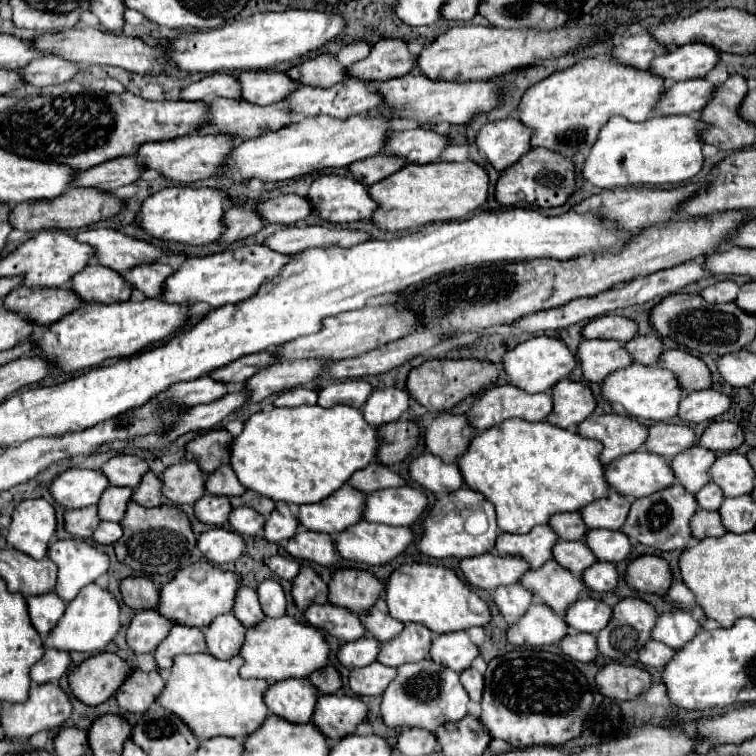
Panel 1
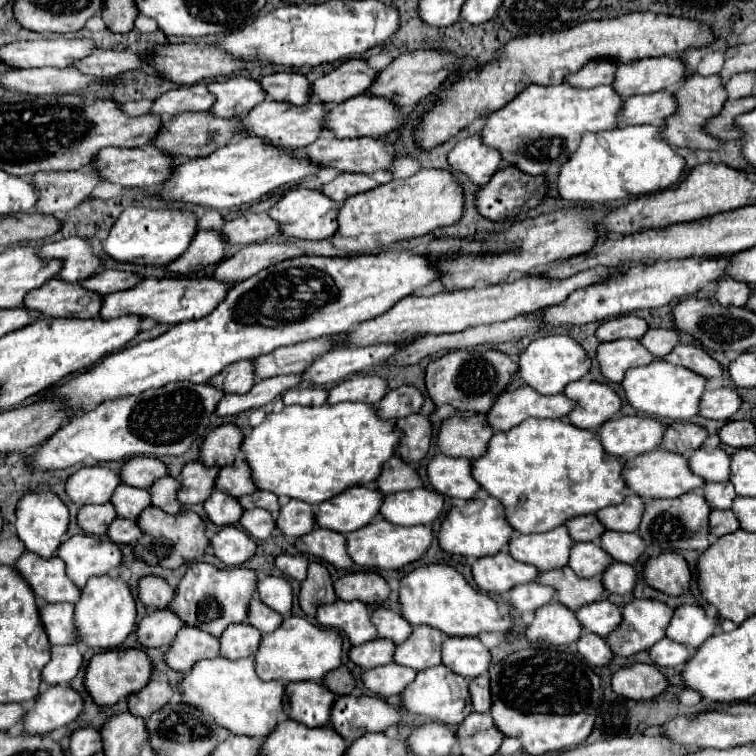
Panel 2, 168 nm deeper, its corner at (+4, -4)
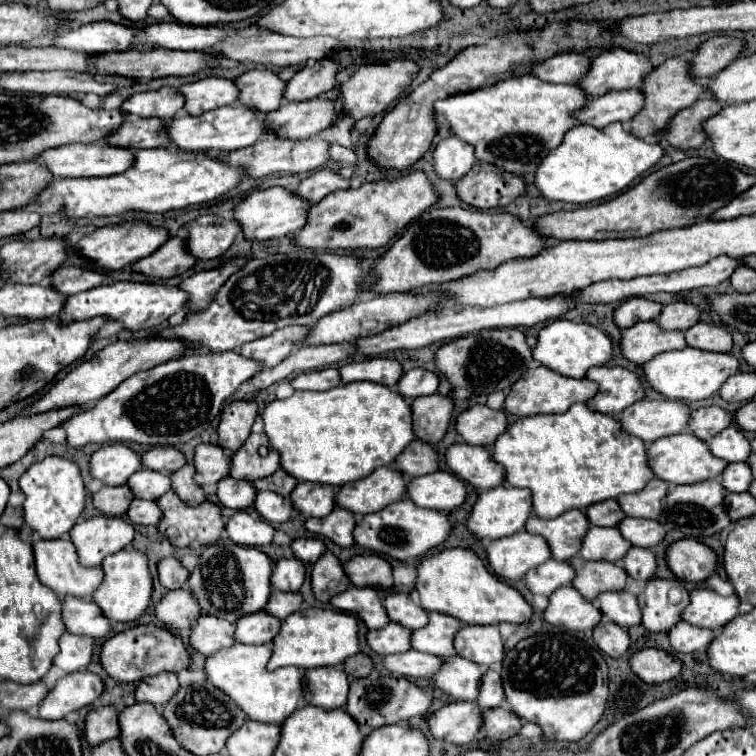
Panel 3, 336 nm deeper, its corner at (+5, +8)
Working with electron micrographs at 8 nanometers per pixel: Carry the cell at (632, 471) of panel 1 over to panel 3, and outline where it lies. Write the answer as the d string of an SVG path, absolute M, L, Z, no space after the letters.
M681 432L675 436L665 436L655 440L647 448L647 456L657 478L669 484L691 484L691 482L703 482L709 478L719 478L729 464L727 460L723 458L719 460L717 456L713 456L709 446L701 438L697 438L693 432Z

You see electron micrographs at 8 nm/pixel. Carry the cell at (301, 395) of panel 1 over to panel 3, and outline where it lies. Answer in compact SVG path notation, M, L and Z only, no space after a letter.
M329 366L323 370L299 374L297 378L291 380L291 384L295 390L329 390L341 384L341 376L339 376L339 368Z

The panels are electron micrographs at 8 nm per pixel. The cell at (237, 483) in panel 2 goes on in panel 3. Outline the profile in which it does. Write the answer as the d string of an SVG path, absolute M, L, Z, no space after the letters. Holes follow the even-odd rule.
M251 434L247 442L233 454L233 464L231 464L231 476L239 480L257 480L257 478L247 478L247 476L271 476L277 468L281 466L279 462L279 452L269 446L269 438L265 434ZM267 446L267 452L259 452L259 448Z

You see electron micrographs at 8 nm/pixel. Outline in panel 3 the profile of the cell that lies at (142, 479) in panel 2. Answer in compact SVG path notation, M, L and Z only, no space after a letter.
M155 446L147 452L143 452L143 466L153 468L153 470L161 470L167 474L177 472L181 466L185 466L185 454L173 446Z

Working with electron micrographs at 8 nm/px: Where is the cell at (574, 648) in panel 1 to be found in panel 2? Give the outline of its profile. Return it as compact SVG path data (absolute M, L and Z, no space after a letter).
M584 632L578 638L576 650L590 666L606 666L610 662L610 658L612 658L612 652L610 652L610 648L606 648L604 638L594 636L590 632Z

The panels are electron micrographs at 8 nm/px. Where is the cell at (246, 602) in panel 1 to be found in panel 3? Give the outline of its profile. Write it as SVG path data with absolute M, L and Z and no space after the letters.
M271 592L269 602L265 606L265 610L273 616L277 616L279 620L285 620L289 614L297 612L303 606L303 596L299 592Z

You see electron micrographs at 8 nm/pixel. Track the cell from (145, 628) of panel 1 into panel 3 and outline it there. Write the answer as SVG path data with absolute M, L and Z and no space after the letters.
M169 590L167 596L163 596L161 602L155 606L155 614L167 628L187 630L197 624L201 616L201 606L189 590Z

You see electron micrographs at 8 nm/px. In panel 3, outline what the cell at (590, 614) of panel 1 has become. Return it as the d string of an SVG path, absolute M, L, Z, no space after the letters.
M627 590L603 592L597 600L599 600L601 612L609 620L621 624L623 628L641 624L641 608L637 604L637 596L633 596L631 592L627 592Z

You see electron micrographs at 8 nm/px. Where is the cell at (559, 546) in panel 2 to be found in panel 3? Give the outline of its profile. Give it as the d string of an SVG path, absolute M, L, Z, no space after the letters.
M573 510L573 512L561 514L553 520L533 516L527 520L525 530L533 532L533 534L541 534L547 540L555 560L569 560L579 552L589 526L591 524L589 524L585 512Z

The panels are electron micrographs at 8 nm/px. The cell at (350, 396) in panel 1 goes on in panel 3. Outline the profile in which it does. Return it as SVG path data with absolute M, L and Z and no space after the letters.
M367 358L361 362L349 362L339 368L343 382L355 380L371 380L377 384L385 384L395 388L399 378L403 376L403 368L395 358Z

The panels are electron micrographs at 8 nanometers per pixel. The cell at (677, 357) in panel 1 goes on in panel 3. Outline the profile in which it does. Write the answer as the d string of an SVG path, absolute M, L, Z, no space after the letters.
M697 322L693 328L685 330L685 338L689 346L709 352L729 352L733 348L731 332L721 324Z

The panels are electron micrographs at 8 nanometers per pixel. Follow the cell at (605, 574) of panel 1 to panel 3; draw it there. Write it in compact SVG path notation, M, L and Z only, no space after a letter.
M631 548L623 558L623 568L629 572L631 578L649 580L655 576L657 570L657 556L649 548Z

